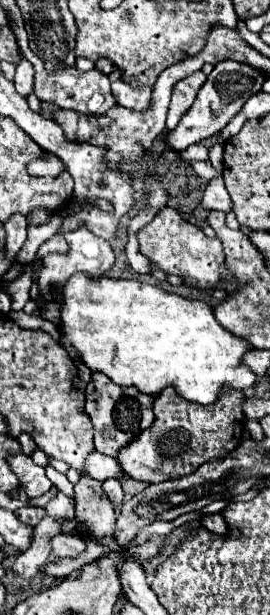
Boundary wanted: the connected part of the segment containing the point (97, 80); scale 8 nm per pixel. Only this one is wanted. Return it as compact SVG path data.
M29 47L21 49L23 55L33 63L35 67L35 83L33 83L33 93L39 97L39 101L49 101L55 103L61 109L73 109L77 113L85 113L85 115L103 115L107 113L111 107L115 107L117 103L113 101L113 95L109 93L111 89L111 81L107 75L103 75L101 71L93 69L93 71L77 71L75 67L69 69L59 69L59 71L51 71L47 73L43 61L31 53Z

